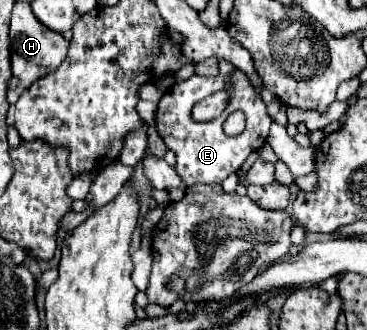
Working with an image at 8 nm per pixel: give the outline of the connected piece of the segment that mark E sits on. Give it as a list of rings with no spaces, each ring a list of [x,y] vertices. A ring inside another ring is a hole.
[[[233,69],[233,73],[229,75],[229,79],[215,75],[215,77],[199,77],[193,75],[191,79],[171,87],[163,99],[159,101],[157,107],[157,115],[155,115],[155,123],[159,129],[159,135],[163,137],[165,145],[169,151],[175,153],[177,163],[175,163],[175,171],[179,173],[181,179],[185,179],[185,185],[191,187],[195,183],[223,183],[225,177],[229,177],[229,173],[235,173],[245,159],[249,157],[249,153],[257,151],[263,141],[267,139],[269,127],[273,123],[271,115],[267,113],[265,103],[261,101],[261,97],[257,95],[255,87],[251,85],[251,81],[247,79],[247,75],[243,75],[239,69]],[[217,91],[227,91],[229,95],[229,105],[227,109],[213,121],[205,121],[205,123],[197,123],[191,119],[191,109],[199,99],[205,99],[207,95],[213,95]],[[233,111],[245,111],[247,115],[247,127],[241,135],[237,137],[227,137],[221,129],[223,121],[227,119],[229,113]]]

